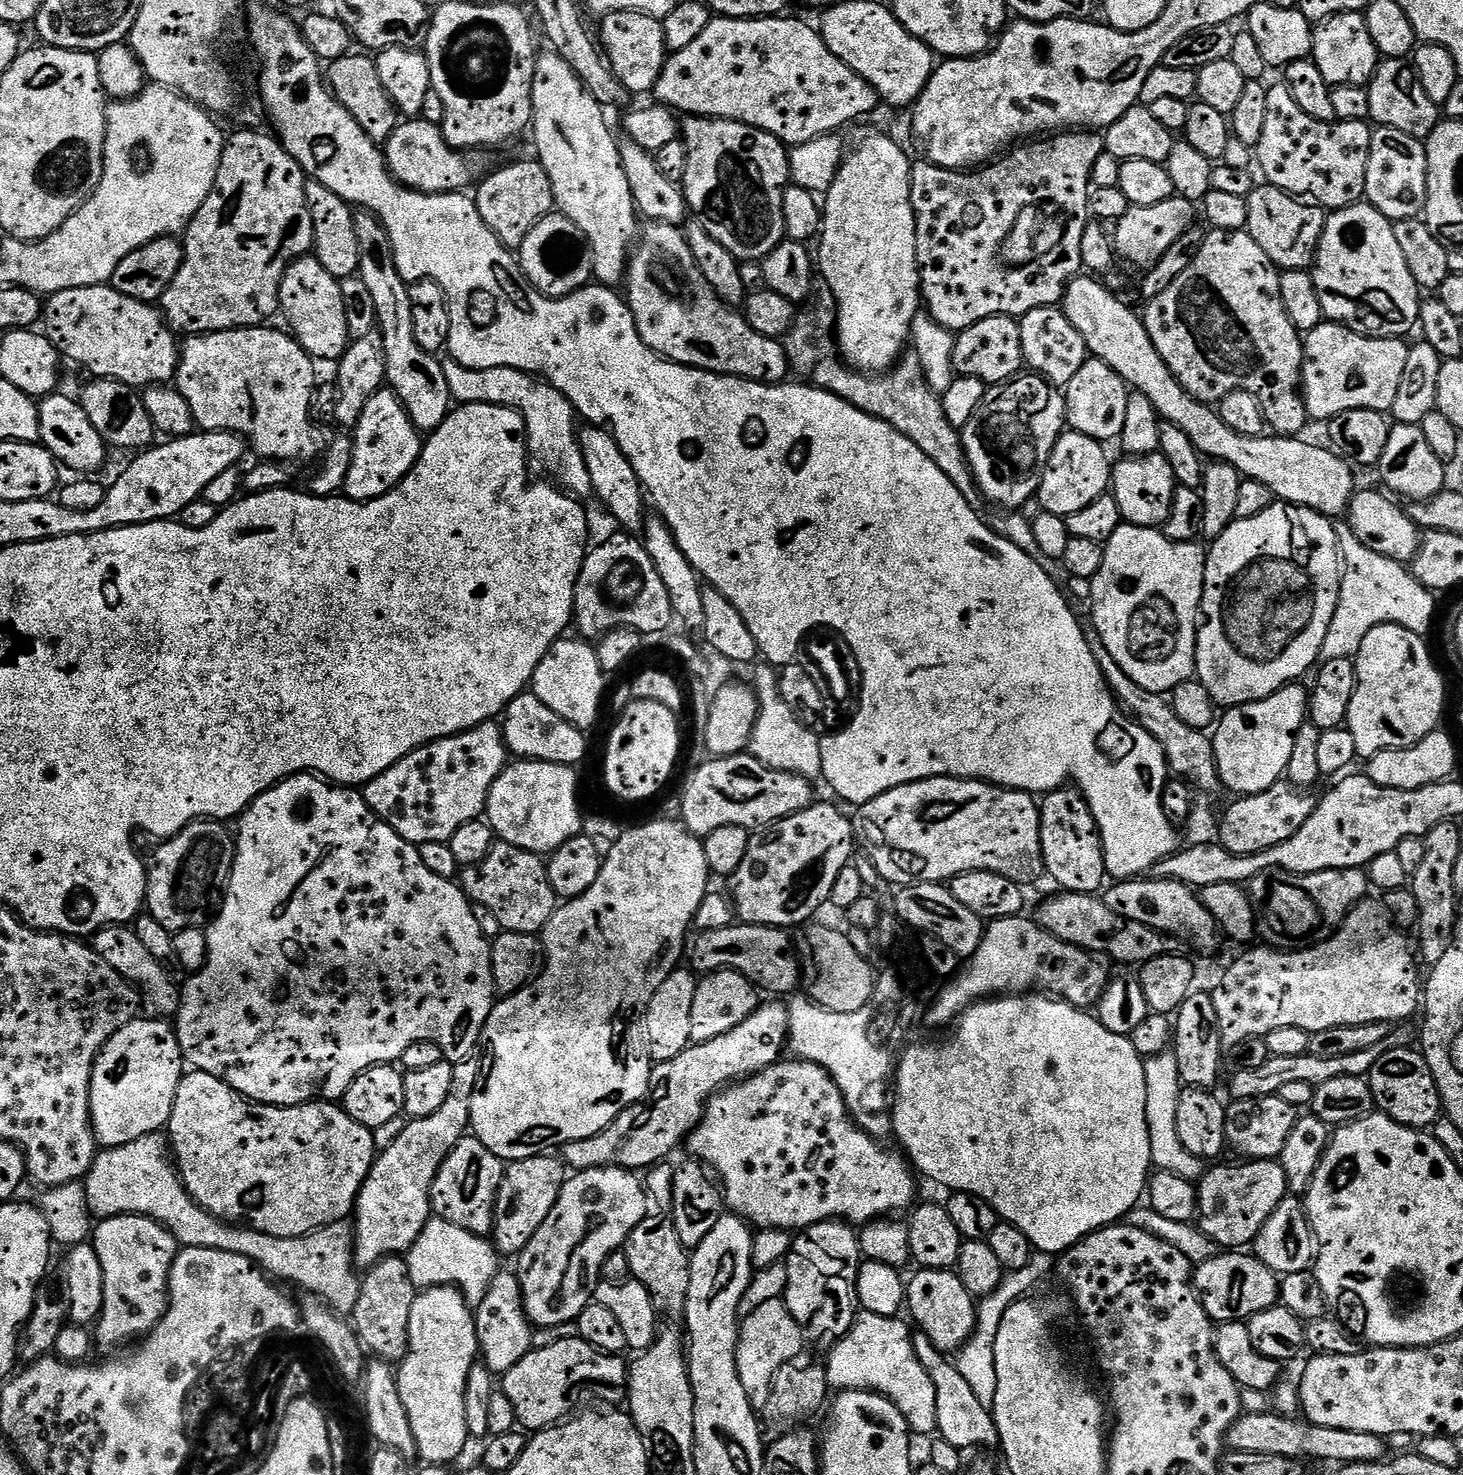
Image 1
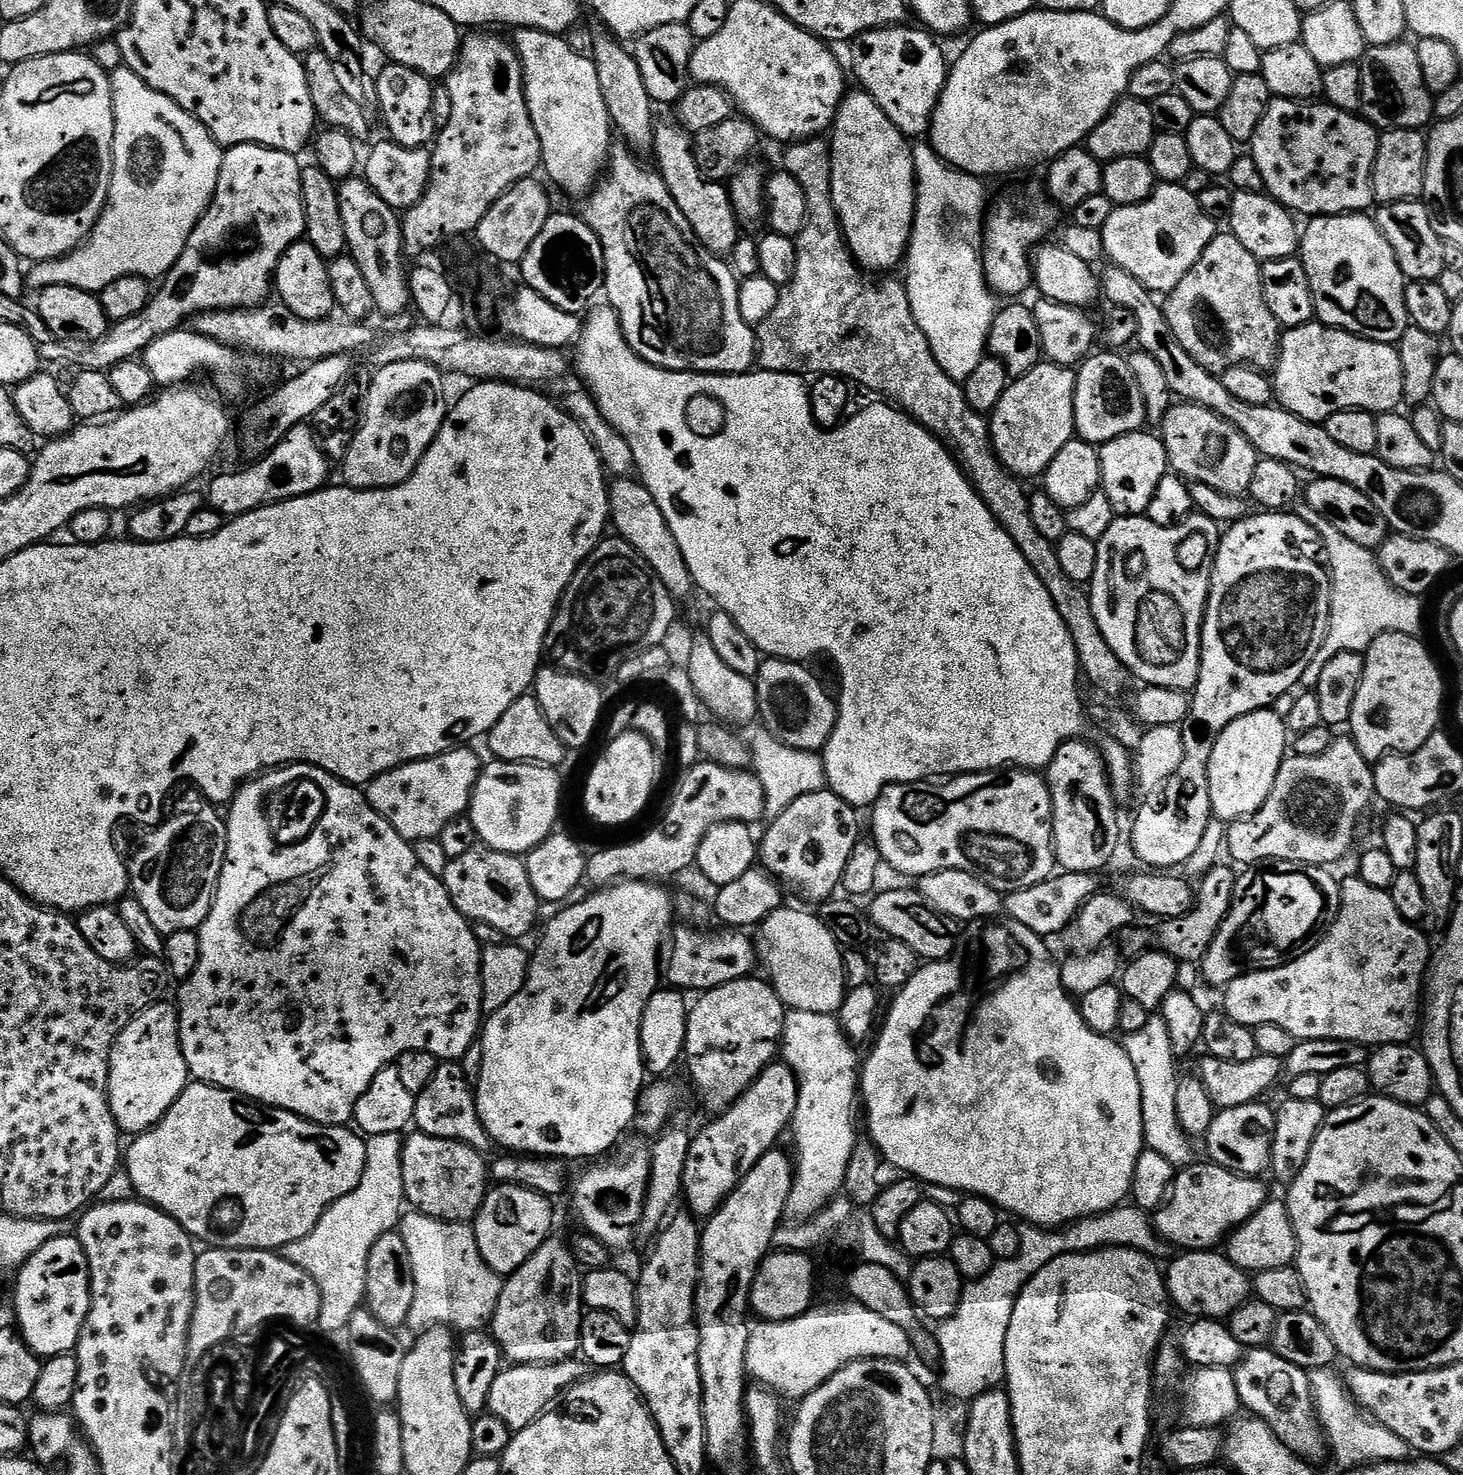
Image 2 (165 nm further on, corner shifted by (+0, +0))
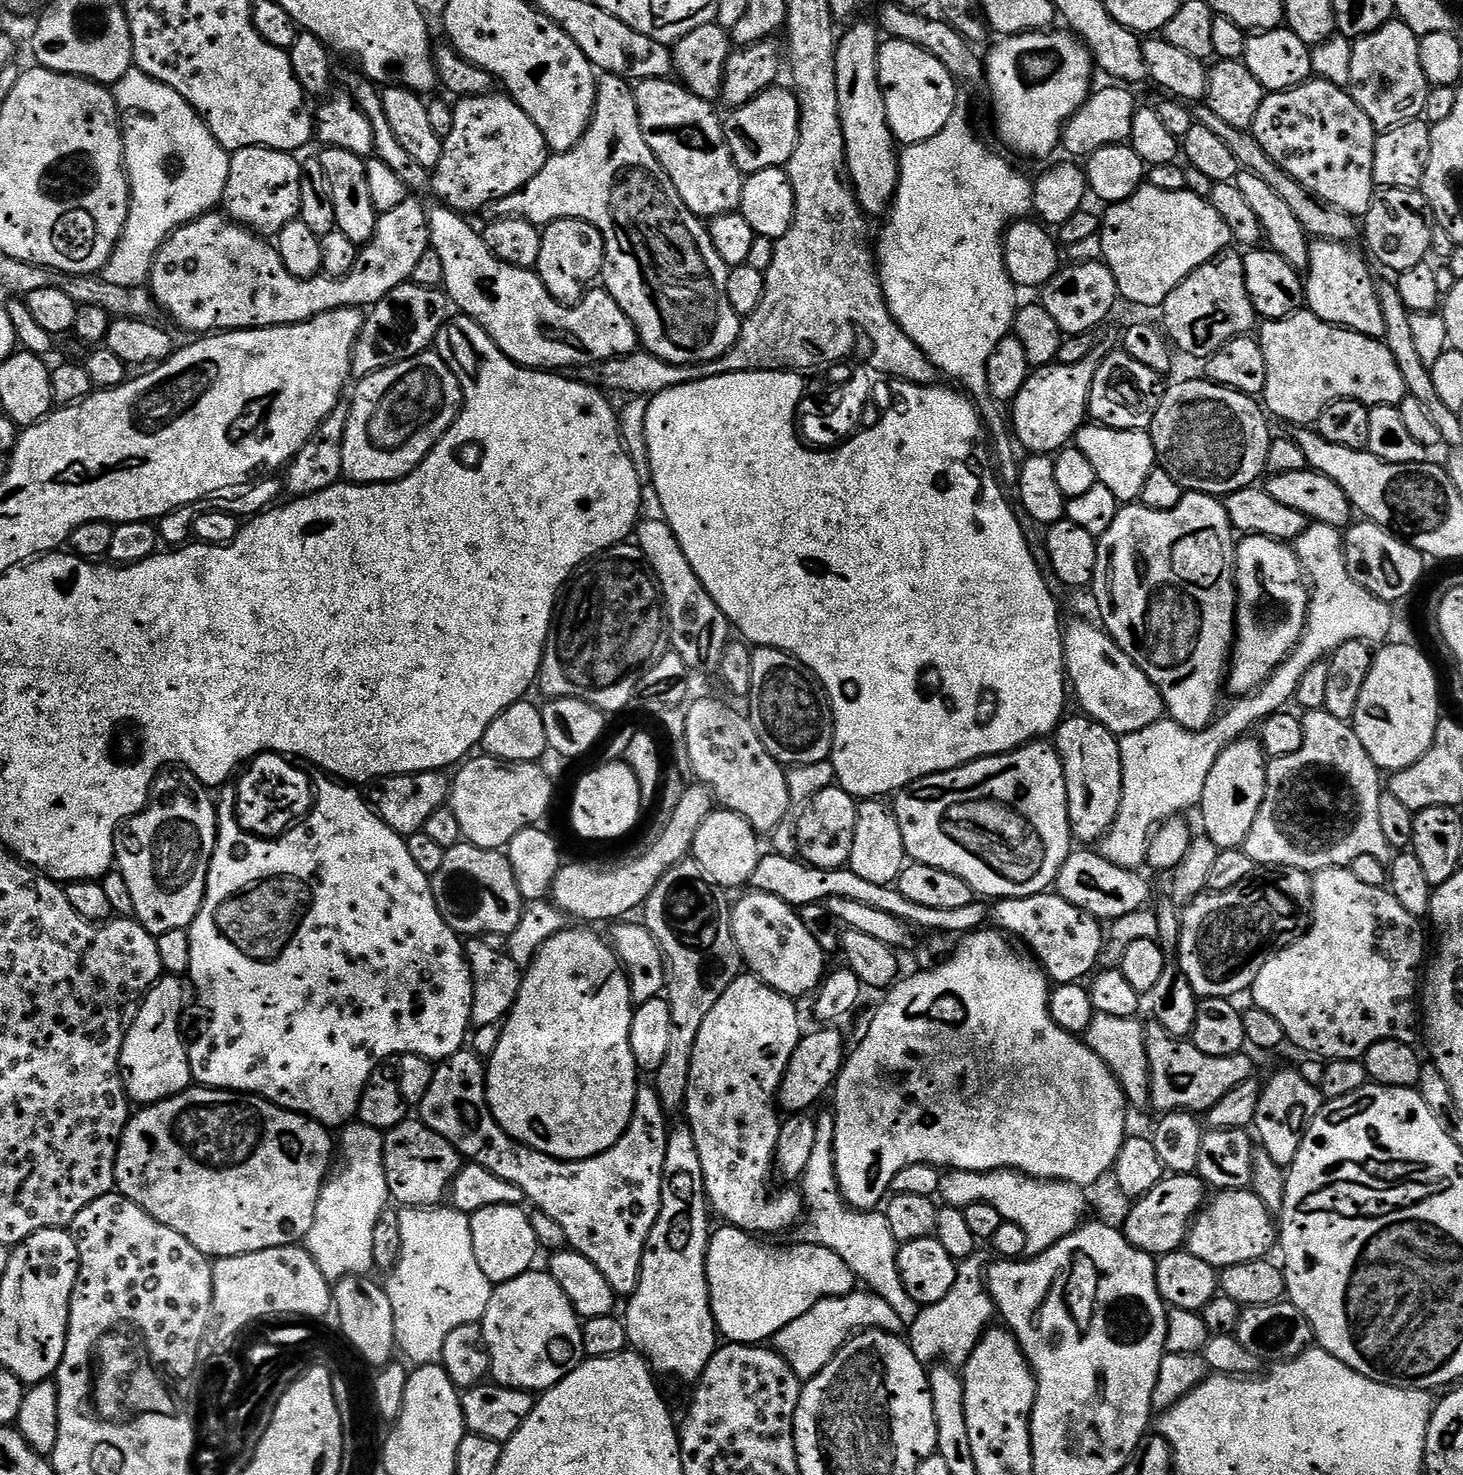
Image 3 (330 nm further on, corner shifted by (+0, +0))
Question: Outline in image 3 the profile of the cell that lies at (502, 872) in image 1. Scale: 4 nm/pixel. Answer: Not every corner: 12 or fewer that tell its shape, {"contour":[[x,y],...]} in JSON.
{"contour":[[445,851],[434,902],[461,938],[518,926],[507,851]]}

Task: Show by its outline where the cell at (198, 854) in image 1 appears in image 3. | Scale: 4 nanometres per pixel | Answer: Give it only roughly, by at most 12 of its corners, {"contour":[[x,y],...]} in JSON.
{"contour":[[165,775],[116,838],[135,919],[155,937],[196,921],[218,808]]}

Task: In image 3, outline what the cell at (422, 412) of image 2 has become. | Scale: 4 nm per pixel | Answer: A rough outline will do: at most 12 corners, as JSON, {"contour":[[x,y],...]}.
{"contour":[[435,351],[363,377],[342,446],[354,484],[409,476],[464,402]]}

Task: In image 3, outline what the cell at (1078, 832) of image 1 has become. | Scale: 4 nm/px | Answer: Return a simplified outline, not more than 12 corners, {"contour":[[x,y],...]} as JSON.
{"contour":[[1069,715],[1054,733],[1073,841],[1096,846],[1122,806],[1115,732]]}

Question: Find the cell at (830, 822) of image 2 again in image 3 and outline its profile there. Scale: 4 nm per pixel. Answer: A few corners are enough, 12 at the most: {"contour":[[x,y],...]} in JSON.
{"contour":[[833,786],[795,823],[813,868],[843,868],[854,850],[857,797]]}

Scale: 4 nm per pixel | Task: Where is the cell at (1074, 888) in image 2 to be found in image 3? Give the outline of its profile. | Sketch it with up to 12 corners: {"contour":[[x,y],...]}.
{"contour":[[761,855],[750,881],[799,910],[850,898],[909,929],[971,934],[990,908],[930,910],[852,869]]}

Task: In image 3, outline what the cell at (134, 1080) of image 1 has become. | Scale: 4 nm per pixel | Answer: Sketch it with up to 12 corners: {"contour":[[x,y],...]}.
{"contour":[[165,975],[139,1001],[120,1055],[133,1105],[188,1091],[184,984]]}

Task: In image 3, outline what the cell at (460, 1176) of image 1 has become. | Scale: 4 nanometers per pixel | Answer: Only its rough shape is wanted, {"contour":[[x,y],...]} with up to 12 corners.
{"contour":[[423,1120],[384,1132],[388,1195],[405,1208],[445,1203],[457,1148]]}

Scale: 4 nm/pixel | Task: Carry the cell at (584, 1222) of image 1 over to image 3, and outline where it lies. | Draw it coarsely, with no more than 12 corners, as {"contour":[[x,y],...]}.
{"contour":[[547,1271],[493,1287],[491,1379],[543,1394],[586,1357]]}

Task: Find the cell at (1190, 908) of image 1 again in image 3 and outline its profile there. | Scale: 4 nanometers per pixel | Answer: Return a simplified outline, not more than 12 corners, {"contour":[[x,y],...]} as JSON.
{"contour":[[1046,891],[1000,900],[995,927],[1025,940],[1049,981],[1083,981],[1106,932]]}

